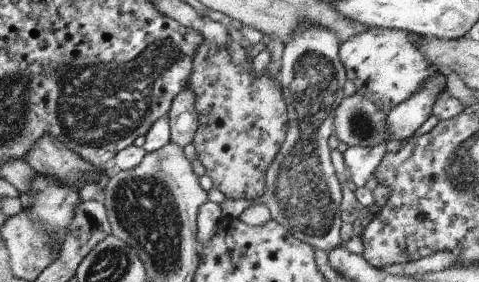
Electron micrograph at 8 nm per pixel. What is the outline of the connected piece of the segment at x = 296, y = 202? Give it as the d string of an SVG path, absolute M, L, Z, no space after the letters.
M304 23L293 33L292 40L284 47L282 59L279 61L279 83L284 102L287 106L287 133L274 160L270 163L265 176L265 191L260 197L260 204L269 208L272 220L288 229L299 241L315 248L323 248L327 252L343 244L341 239L341 202L343 192L341 182L334 172L330 160L328 138L334 133L334 114L344 100L344 85L347 72L339 57L340 42L338 37L324 27Z

